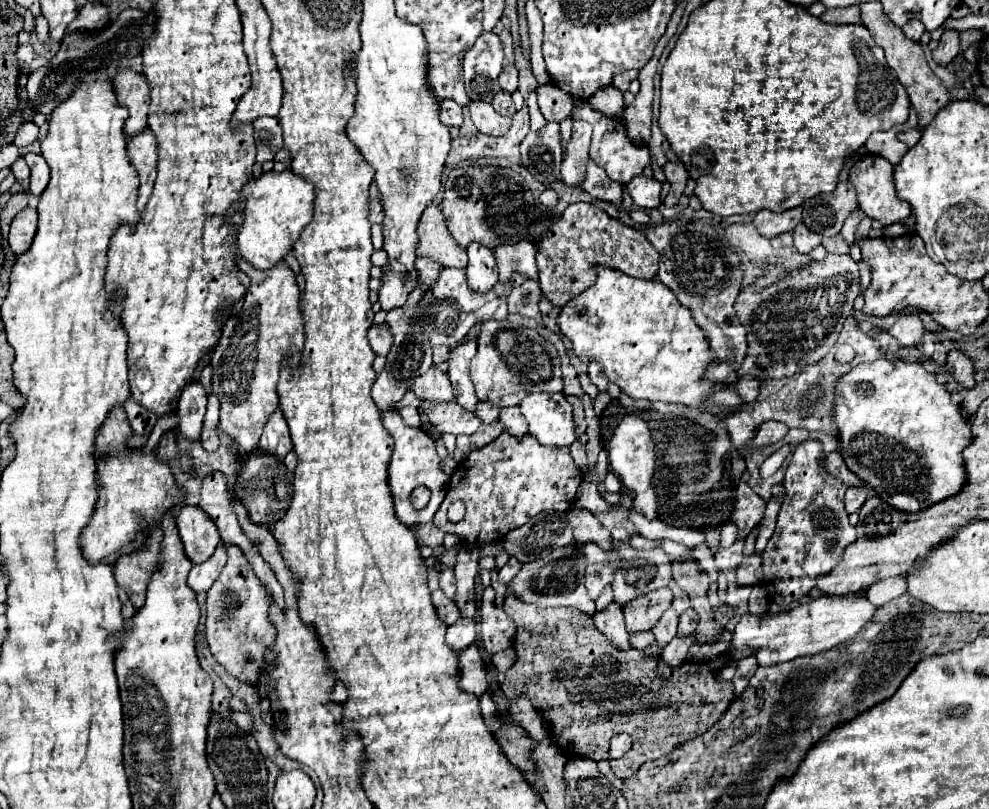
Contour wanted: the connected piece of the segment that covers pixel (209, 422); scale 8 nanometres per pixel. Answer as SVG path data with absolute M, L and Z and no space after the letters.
M208 392L208 412L204 418L204 428L202 428L202 436L200 442L204 446L206 452L216 452L220 446L218 434L216 434L216 424L218 424L218 410L220 410L220 400L216 396L216 392Z

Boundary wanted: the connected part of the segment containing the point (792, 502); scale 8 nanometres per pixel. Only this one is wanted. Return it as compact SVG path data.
M808 438L796 446L786 468L784 488L786 496L774 536L762 554L766 580L788 580L794 576L818 578L820 574L830 574L842 560L844 546L856 542L856 528L848 522L848 512L844 510L844 494L848 486L826 470L822 444L818 440Z

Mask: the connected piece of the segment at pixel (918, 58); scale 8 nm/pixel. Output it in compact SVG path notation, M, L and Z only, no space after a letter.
M866 2L864 6L860 6L860 10L862 10L862 24L870 30L874 42L884 50L888 66L896 72L900 84L908 90L910 104L912 104L912 108L914 108L914 112L918 116L918 130L924 130L928 126L928 122L932 122L932 118L936 116L936 112L952 100L950 88L944 86L934 76L934 72L930 70L930 66L926 62L922 46L918 42L906 38L904 32L898 26L894 26L892 22L888 22L888 16L884 14L880 2Z

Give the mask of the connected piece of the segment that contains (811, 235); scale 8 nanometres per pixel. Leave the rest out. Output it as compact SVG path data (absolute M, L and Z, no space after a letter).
M798 224L794 228L794 246L800 254L808 254L812 248L820 246L820 240L822 240L822 236L808 230L804 224Z

